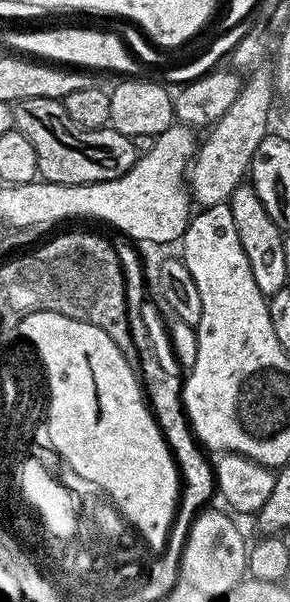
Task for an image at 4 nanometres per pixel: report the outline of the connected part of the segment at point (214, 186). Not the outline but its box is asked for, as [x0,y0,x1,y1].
[186,64,274,207]

